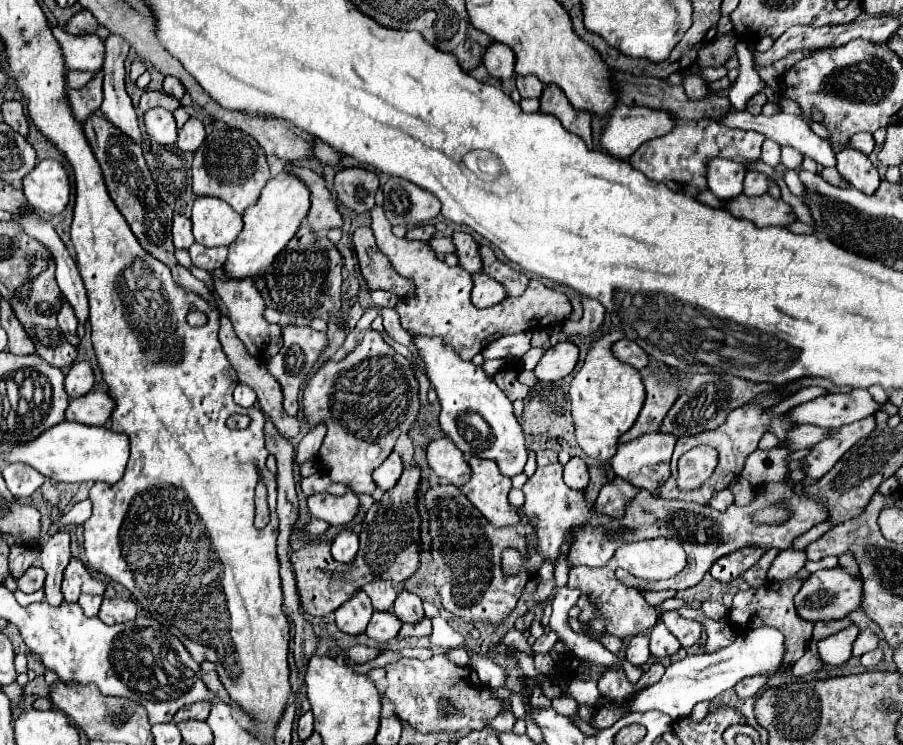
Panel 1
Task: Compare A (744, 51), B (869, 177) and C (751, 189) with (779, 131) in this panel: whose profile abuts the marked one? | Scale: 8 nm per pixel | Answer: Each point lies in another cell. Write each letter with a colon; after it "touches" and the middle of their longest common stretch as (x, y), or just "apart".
A: touches (738, 109)
B: touches (836, 159)
C: apart

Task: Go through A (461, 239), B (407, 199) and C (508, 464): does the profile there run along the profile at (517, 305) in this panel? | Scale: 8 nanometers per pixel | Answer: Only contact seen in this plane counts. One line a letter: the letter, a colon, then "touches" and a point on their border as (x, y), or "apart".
A: touches (465, 269)
B: touches (386, 216)
C: touches (446, 341)

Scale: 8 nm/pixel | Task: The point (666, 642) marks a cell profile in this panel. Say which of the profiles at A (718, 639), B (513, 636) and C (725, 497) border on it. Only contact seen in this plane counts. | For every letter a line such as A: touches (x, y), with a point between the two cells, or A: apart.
A: apart
B: apart
C: apart

